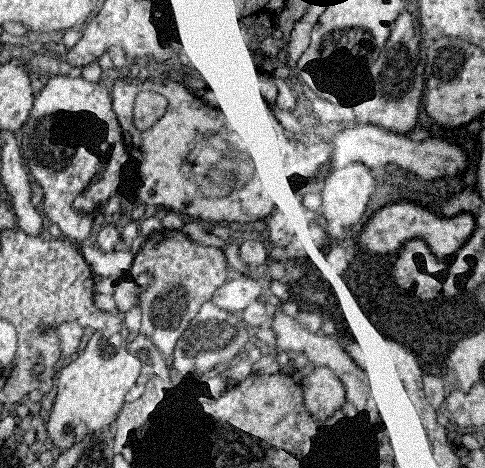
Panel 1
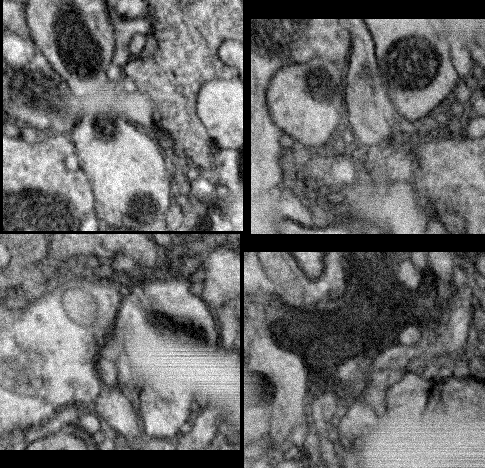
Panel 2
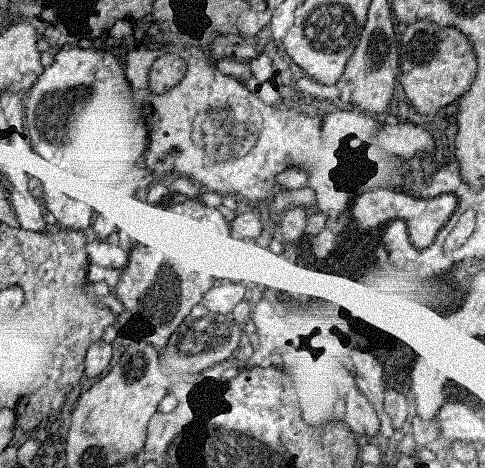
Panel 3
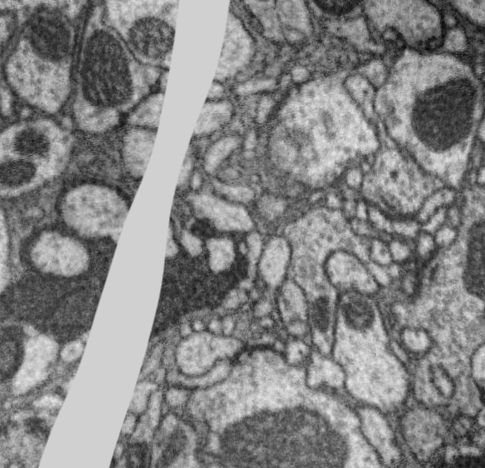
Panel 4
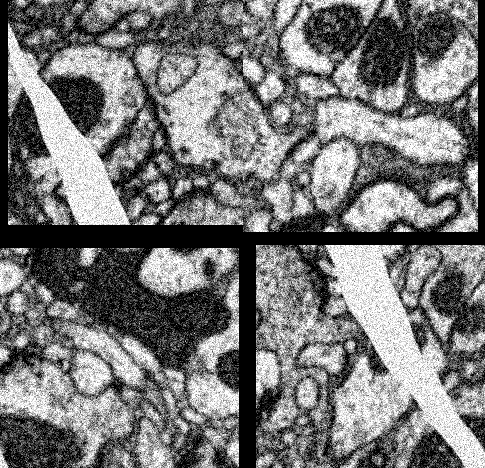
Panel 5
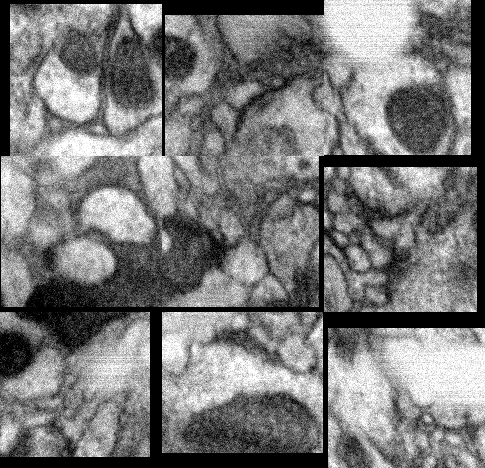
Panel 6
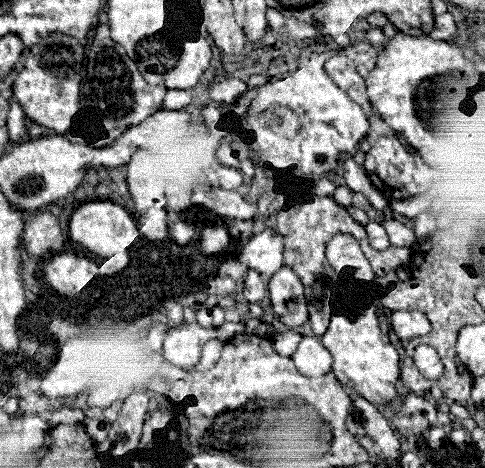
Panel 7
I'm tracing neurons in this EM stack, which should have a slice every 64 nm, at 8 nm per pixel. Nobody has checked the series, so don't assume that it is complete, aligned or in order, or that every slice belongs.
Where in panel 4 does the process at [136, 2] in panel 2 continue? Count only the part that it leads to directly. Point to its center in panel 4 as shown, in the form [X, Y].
[380, 251]

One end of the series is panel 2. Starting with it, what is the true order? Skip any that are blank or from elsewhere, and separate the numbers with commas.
2, 3, 1, 5, 6, 7, 4

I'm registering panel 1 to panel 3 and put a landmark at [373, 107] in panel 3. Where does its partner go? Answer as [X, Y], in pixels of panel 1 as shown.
[394, 128]

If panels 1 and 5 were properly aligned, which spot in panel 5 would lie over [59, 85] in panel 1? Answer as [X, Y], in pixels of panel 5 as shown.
[71, 55]

